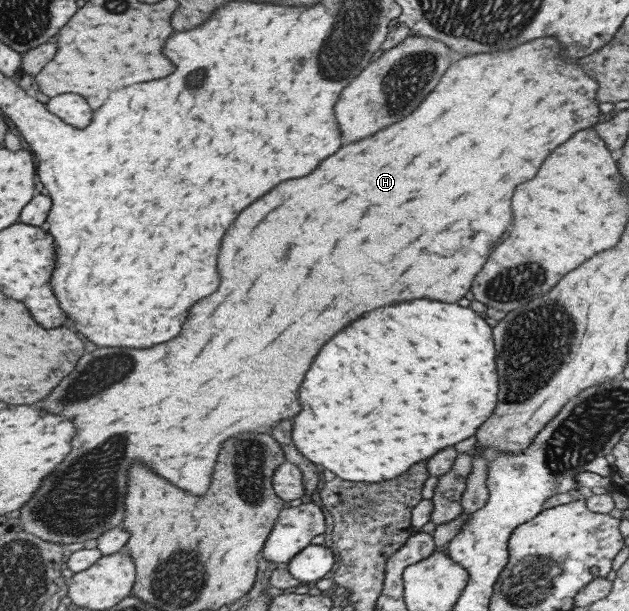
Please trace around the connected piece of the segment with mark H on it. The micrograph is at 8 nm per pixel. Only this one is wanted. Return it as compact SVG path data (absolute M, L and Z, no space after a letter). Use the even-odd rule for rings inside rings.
M546 36L540 40L530 40L528 44L520 44L508 50L506 54L484 52L484 54L464 56L456 60L446 69L444 76L440 76L436 88L408 116L404 116L404 120L398 120L392 126L382 128L382 132L376 132L364 140L358 140L356 144L340 146L332 156L328 156L322 162L322 166L318 164L308 176L276 184L272 192L266 192L264 196L260 196L260 200L244 208L240 216L236 216L236 222L228 228L228 232L224 232L224 238L220 244L218 290L212 296L198 300L196 306L188 310L186 322L182 324L182 330L176 338L168 340L164 346L156 344L152 348L98 348L94 352L88 352L80 358L80 364L76 364L76 372L72 372L72 376L66 376L66 380L58 384L56 392L40 404L40 408L52 414L64 416L66 420L72 420L72 424L76 424L76 440L72 440L72 456L68 456L68 460L64 460L64 464L60 464L60 468L56 468L56 472L50 474L50 478L46 478L44 486L36 492L32 502L28 502L26 508L22 510L22 516L19 519L22 521L24 530L48 542L64 545L84 542L88 538L96 539L109 528L121 527L128 460L140 460L170 484L194 496L202 496L208 488L212 466L222 440L240 432L268 432L278 420L290 418L300 410L296 388L300 386L302 382L300 378L308 370L310 360L316 356L320 346L330 338L330 332L336 334L348 322L356 320L364 312L374 310L378 306L390 306L394 302L404 302L414 298L432 298L438 302L456 302L458 298L462 298L468 292L474 274L486 262L490 254L488 250L492 250L498 244L498 238L508 230L512 222L510 196L514 186L522 184L524 180L530 180L536 174L542 160L548 156L548 152L560 146L564 140L568 140L572 132L591 128L602 119L595 99L597 82L586 76L584 72L580 72L580 68L572 60L560 58L562 48L558 46L560 44L556 44L556 40ZM276 212L280 214L276 222L284 222L284 224L274 224Z

